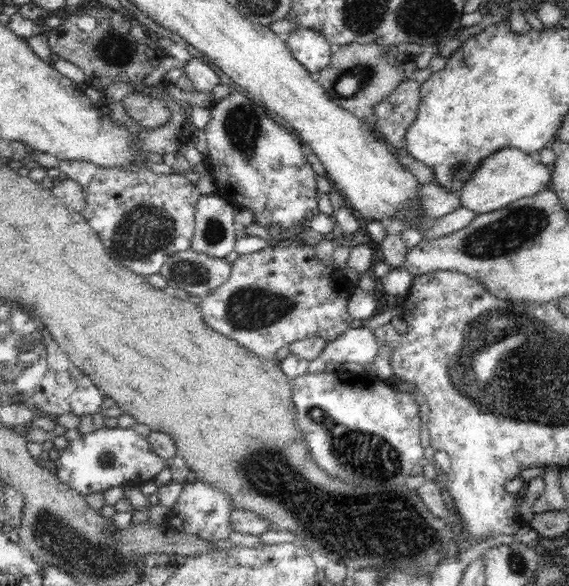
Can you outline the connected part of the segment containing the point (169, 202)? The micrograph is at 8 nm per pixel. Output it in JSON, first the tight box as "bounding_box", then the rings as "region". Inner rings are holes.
{"bounding_box":[58,161,201,277],"region":[[[60,161],[58,169],[84,189],[87,199],[82,215],[98,234],[107,254],[120,266],[149,277],[160,271],[169,255],[191,249],[196,228],[194,214],[201,194],[197,186],[193,186],[185,176],[176,173],[169,176],[157,175],[152,170],[142,168],[107,170],[83,161]]]}

